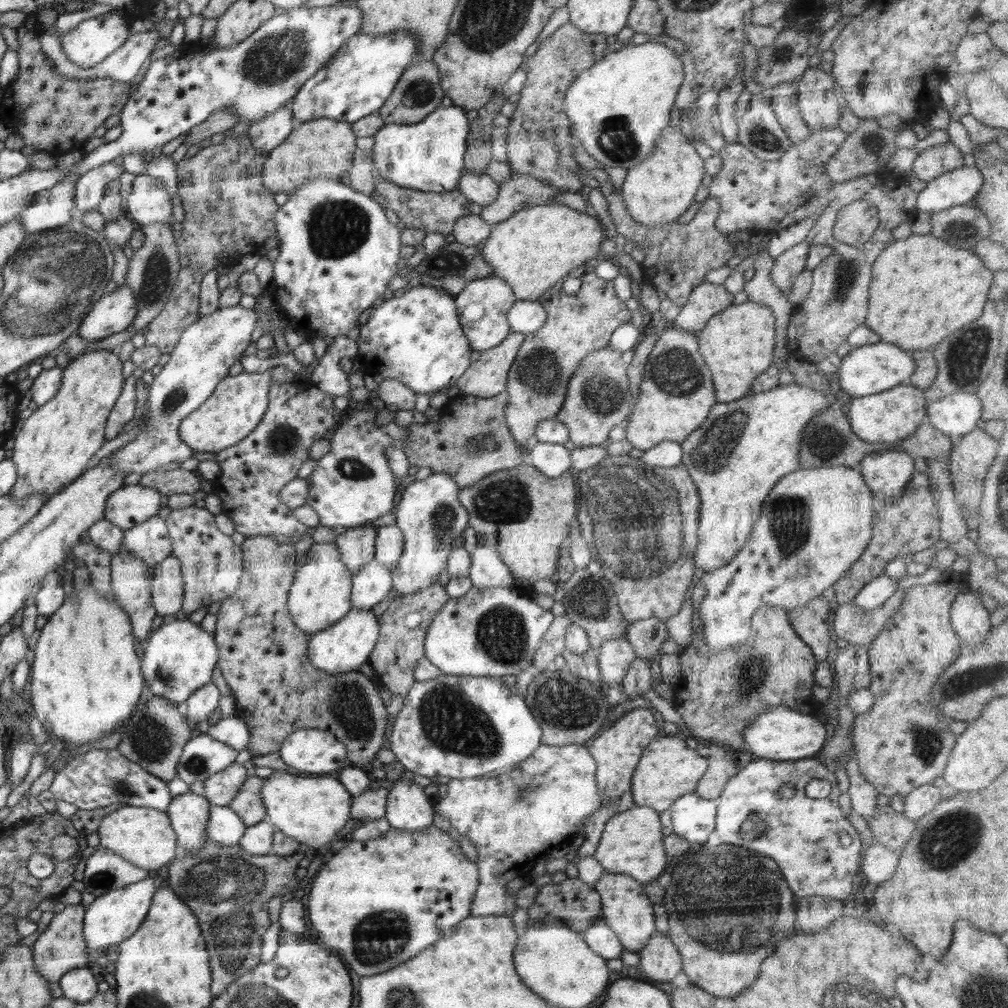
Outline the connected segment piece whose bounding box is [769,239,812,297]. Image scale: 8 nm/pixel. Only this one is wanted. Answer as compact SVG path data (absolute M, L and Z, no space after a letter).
M804 239L800 244L788 248L778 258L775 258L769 275L772 284L777 286L784 296L787 297L791 291L796 276L804 272L807 254L811 246L811 242Z

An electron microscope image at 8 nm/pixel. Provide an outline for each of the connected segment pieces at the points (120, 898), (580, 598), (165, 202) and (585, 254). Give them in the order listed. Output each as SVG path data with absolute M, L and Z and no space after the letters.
M154 875L144 878L140 882L112 889L95 900L85 910L85 938L89 944L90 960L94 956L104 956L104 948L110 944L118 944L132 937L148 916L153 897L157 894L158 878Z
M587 568L576 569L562 587L565 592L561 600L564 613L572 623L586 631L590 648L598 650L603 642L625 636L630 622L620 613L618 596L602 573L592 574Z
M137 175L125 202L125 213L139 226L171 218L170 195L156 177Z
M553 202L524 208L504 222L493 225L490 236L483 242L481 255L493 269L494 276L503 278L512 287L518 301L536 301L572 269L589 263L594 257L601 257L600 246L605 238L605 227L595 217Z

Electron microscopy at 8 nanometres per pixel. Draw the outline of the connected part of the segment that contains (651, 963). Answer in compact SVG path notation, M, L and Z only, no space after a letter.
M656 932L639 951L637 967L648 974L649 981L671 982L681 965L680 953L665 933Z

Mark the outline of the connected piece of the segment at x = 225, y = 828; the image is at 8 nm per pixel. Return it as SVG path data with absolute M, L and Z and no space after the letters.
M214 805L210 808L210 818L205 827L208 840L225 845L238 845L248 828L229 807Z

